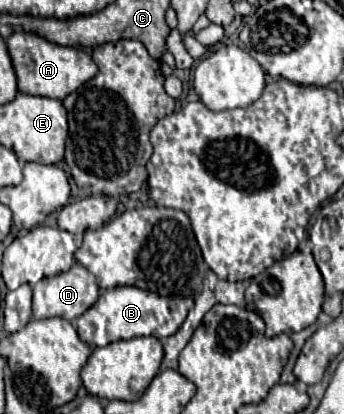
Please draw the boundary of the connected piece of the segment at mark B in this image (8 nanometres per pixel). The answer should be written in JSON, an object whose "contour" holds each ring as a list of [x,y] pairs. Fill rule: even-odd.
{"contour":[[[122,286],[122,288],[104,290],[100,298],[80,318],[76,318],[74,324],[78,336],[90,348],[106,346],[108,342],[116,342],[116,340],[130,340],[136,336],[166,338],[180,328],[192,306],[194,306],[194,298],[186,298],[186,296],[160,298],[158,294],[148,294],[146,290],[136,290],[134,286]]]}

